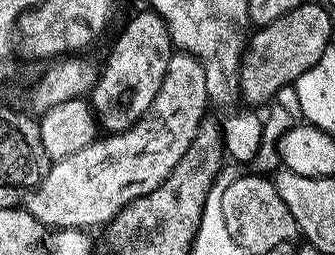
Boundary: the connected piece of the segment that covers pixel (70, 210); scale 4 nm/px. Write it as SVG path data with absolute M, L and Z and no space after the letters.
M174 53L149 111L130 130L100 137L87 148L79 148L79 152L71 152L65 158L56 159L50 165L47 176L27 199L29 215L45 226L58 230L88 231L89 226L104 227L127 204L139 200L139 196L147 196L159 188L167 176L171 176L175 164L183 160L183 152L191 148L191 140L195 140L202 122L206 121L205 108L209 105L203 64L191 54Z

